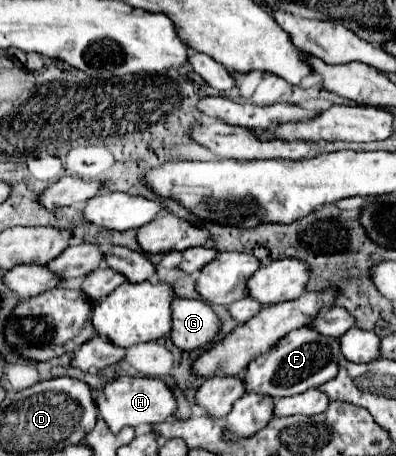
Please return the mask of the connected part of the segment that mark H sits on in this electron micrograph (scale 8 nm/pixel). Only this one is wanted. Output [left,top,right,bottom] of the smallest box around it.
[96,377,178,433]

